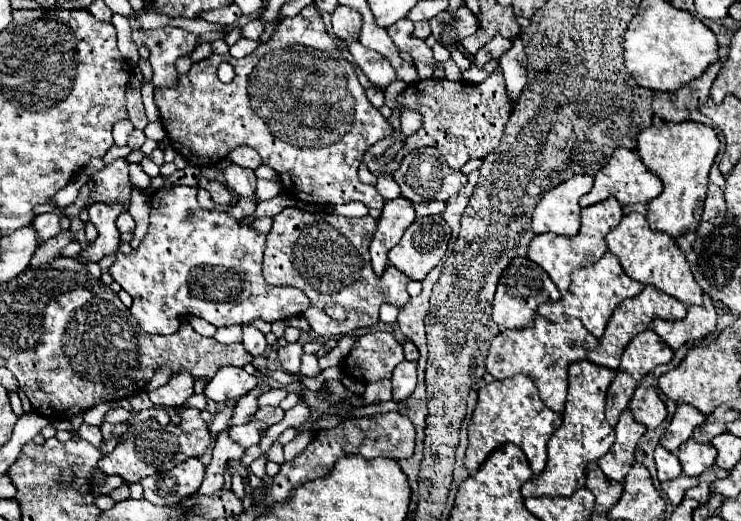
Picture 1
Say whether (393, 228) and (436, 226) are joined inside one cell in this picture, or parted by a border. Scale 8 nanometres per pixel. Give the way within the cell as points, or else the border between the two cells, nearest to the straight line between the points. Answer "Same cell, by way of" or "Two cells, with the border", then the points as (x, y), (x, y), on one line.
Two cells, with the border (389, 265), (388, 253), (400, 242), (404, 231), (412, 225), (417, 217)

